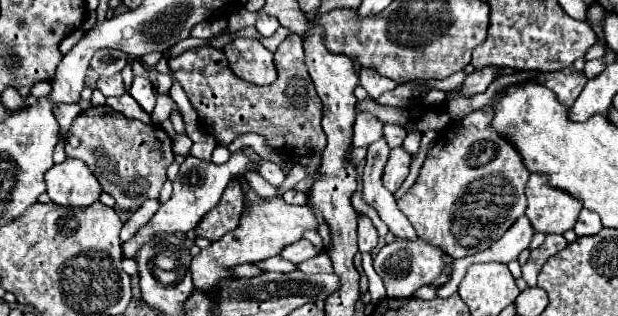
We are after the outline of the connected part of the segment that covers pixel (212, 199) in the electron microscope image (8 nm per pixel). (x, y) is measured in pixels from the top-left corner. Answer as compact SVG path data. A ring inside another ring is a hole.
M236 151L230 155L230 159L222 165L214 165L212 161L202 161L202 159L196 159L196 157L186 157L184 163L180 165L180 171L174 179L174 191L172 191L172 197L162 203L162 207L158 209L158 213L150 219L150 223L146 223L130 241L126 241L122 245L124 249L124 257L134 257L134 251L138 251L138 245L146 243L146 239L150 239L154 233L188 233L190 229L194 229L200 219L218 205L220 197L222 197L222 191L226 189L226 185L236 179L236 177L242 177L246 175L248 171L254 171L258 173L258 163L256 161L250 161L250 157L244 153L244 151Z

